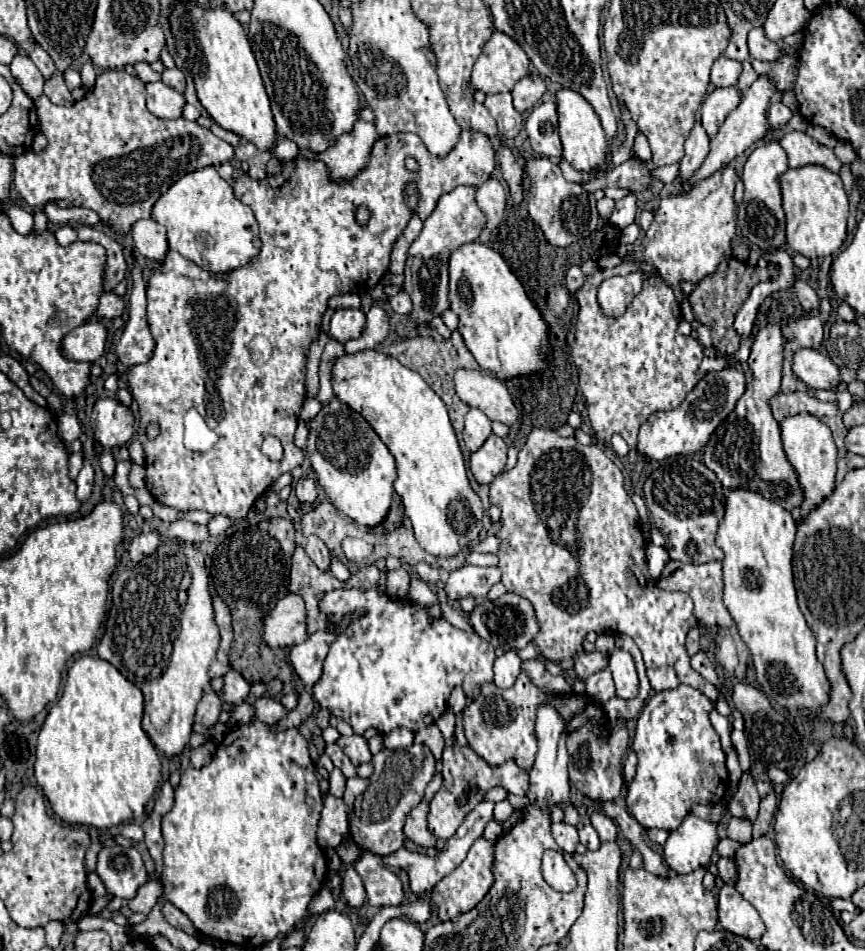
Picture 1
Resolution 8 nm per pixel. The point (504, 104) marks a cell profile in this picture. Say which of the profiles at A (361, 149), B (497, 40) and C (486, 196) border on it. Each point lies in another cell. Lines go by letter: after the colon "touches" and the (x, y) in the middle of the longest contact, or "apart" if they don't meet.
A: apart
B: touches (498, 92)
C: apart

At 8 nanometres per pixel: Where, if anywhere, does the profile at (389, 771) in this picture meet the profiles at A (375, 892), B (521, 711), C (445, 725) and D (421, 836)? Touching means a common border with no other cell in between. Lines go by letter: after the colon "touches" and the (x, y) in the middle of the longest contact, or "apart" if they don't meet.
A: touches (374, 853)
B: apart
C: apart
D: touches (406, 817)

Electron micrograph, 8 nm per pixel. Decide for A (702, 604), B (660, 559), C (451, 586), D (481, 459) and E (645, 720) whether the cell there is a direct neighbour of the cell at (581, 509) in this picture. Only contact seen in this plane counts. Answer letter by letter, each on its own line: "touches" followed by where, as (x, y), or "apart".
A: touches (681, 592)
B: touches (646, 563)
C: touches (501, 572)
D: touches (497, 476)
E: touches (690, 686)

